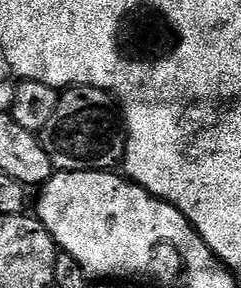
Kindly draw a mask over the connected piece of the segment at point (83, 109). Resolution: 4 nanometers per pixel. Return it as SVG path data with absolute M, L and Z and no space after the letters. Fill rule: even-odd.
M71 86L60 95L57 110L53 110L53 118L43 127L41 139L45 150L53 158L59 160L60 165L71 170L111 170L123 159L123 151L127 145L127 126L122 111L110 92L102 88L86 86Z

